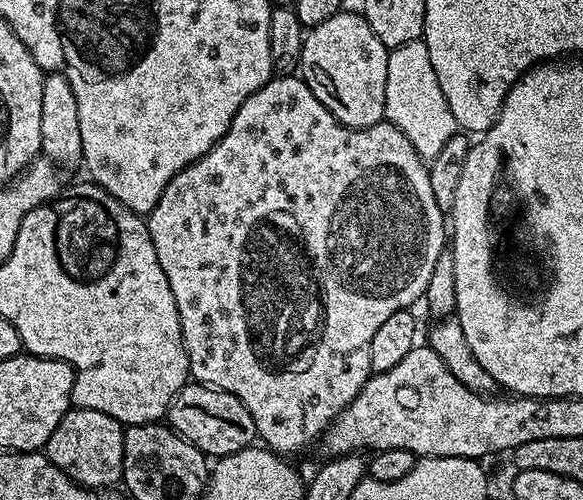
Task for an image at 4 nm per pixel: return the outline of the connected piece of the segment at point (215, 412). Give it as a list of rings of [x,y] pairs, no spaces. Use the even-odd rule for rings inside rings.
[[[188,383],[172,399],[168,424],[210,459],[227,457],[241,449],[251,448],[256,441],[252,415],[248,415],[248,407],[244,407],[236,395],[197,383]]]

